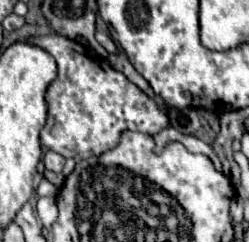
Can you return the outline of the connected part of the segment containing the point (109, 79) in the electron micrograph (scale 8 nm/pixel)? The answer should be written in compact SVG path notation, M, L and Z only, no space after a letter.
M62 35L30 37L28 41L44 47L58 63L58 77L50 85L48 99L48 121L40 131L40 143L64 157L92 157L116 147L124 129L154 135L168 127L166 115L158 109L156 101L144 95L134 83L130 83L120 71L112 69L110 63L96 55L90 47L80 45Z

